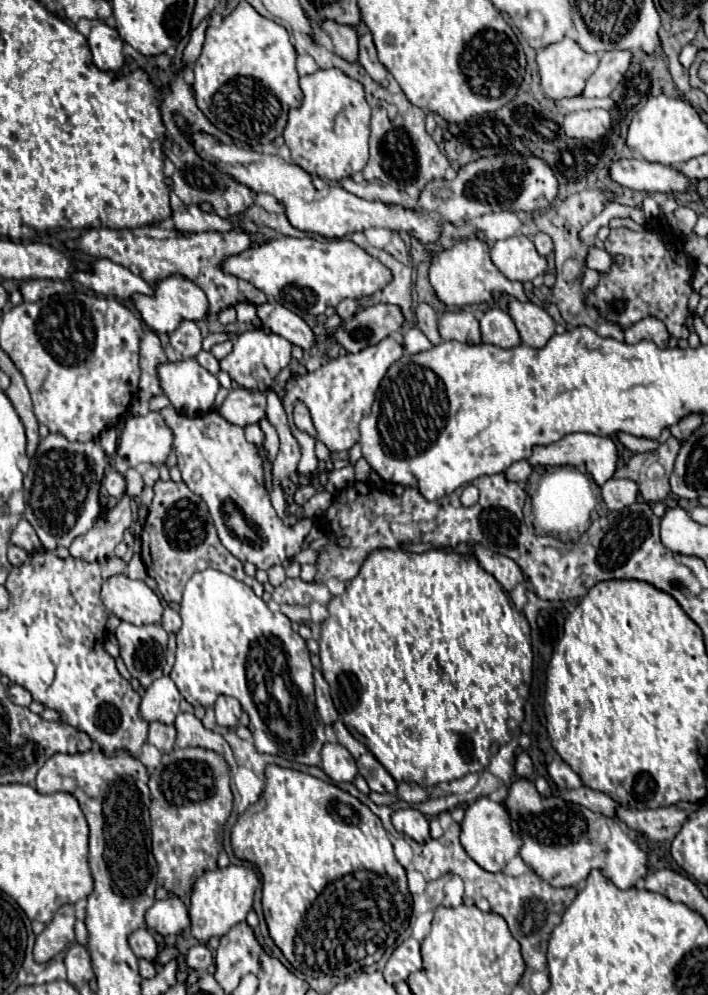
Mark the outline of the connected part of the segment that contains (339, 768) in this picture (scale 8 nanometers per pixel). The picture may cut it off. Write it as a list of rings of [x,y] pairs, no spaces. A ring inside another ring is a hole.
[[[326,742],[324,744],[324,748],[322,748],[322,770],[334,782],[354,782],[354,778],[358,776],[358,768],[354,764],[354,758],[338,742]]]

